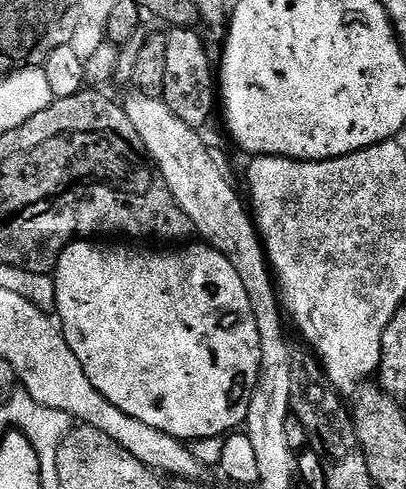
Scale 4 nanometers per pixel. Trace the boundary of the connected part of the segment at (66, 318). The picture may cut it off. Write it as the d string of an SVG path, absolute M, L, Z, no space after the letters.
M92 240L71 242L60 253L56 261L54 279L56 278L56 310L60 313L59 325L65 340L70 344L74 356L78 356L78 364L82 372L114 404L114 408L122 408L126 416L134 416L134 420L142 420L142 424L150 424L150 428L158 428L158 432L166 432L181 440L198 438L218 438L243 427L246 412L250 408L250 396L256 387L262 348L258 336L258 323L254 321L254 308L250 308L250 296L246 296L246 288L238 272L234 272L230 260L222 256L222 252L212 249L207 244L172 248L169 254L147 254L144 250L127 250L124 246L95 246Z

